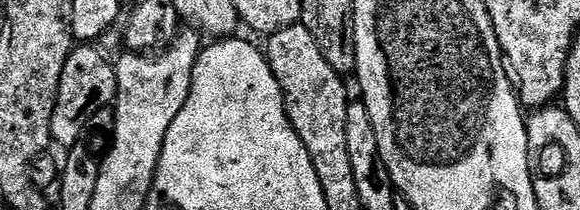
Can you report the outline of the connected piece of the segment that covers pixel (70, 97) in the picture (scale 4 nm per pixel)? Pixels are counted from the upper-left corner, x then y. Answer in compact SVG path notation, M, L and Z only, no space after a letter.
M78 45L70 52L68 61L64 65L64 73L60 77L60 89L58 90L58 100L56 109L52 113L52 133L51 140L58 143L63 149L77 147L83 142L82 134L88 131L93 114L97 110L111 106L118 97L118 72L115 64L106 60L106 55L102 51L97 51L94 45Z

